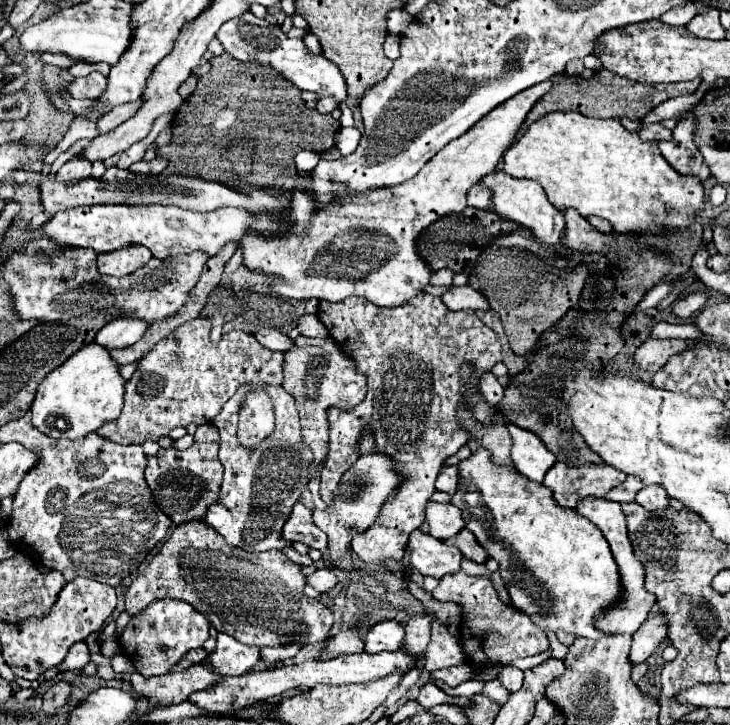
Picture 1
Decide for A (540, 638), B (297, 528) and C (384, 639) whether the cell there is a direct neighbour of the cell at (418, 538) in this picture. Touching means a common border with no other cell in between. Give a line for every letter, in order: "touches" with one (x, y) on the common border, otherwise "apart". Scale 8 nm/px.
A: touches (450, 573)
B: apart
C: apart

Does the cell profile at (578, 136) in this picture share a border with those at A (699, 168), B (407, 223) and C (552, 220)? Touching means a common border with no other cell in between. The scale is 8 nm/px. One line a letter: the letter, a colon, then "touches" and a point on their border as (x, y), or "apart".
A: touches (675, 168)
B: touches (507, 147)
C: touches (538, 183)

